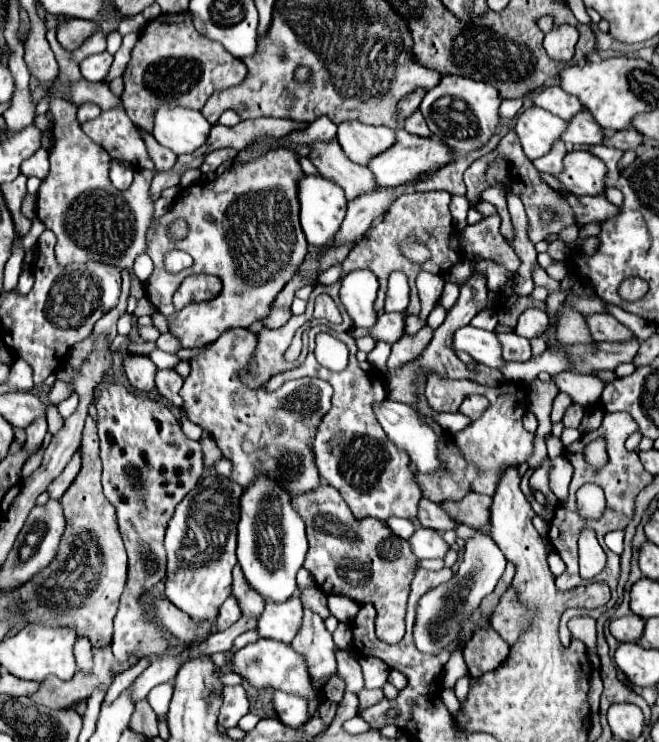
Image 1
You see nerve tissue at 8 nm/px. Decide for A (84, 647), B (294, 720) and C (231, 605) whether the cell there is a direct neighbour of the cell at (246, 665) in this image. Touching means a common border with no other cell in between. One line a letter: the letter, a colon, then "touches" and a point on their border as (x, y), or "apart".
A: apart
B: touches (290, 693)
C: apart

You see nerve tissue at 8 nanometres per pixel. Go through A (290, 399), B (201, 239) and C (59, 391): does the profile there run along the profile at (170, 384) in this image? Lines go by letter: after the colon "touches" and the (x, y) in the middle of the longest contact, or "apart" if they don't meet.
A: touches (180, 394)
B: apart
C: apart

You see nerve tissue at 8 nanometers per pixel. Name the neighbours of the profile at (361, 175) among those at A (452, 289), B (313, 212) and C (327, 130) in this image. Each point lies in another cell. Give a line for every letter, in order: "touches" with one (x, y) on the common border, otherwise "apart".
A: apart
B: touches (336, 185)
C: touches (323, 141)

